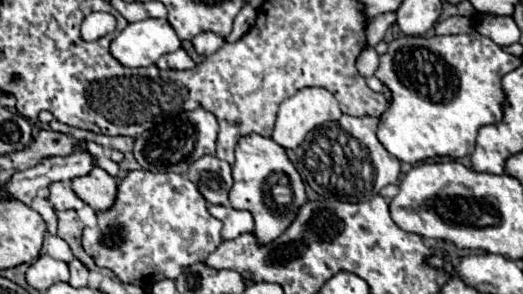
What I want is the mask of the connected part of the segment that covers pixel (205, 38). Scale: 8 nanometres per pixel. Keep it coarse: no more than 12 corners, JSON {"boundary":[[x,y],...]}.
{"boundary":[[199,33],[191,43],[199,55],[211,55],[223,45],[223,37]]}

